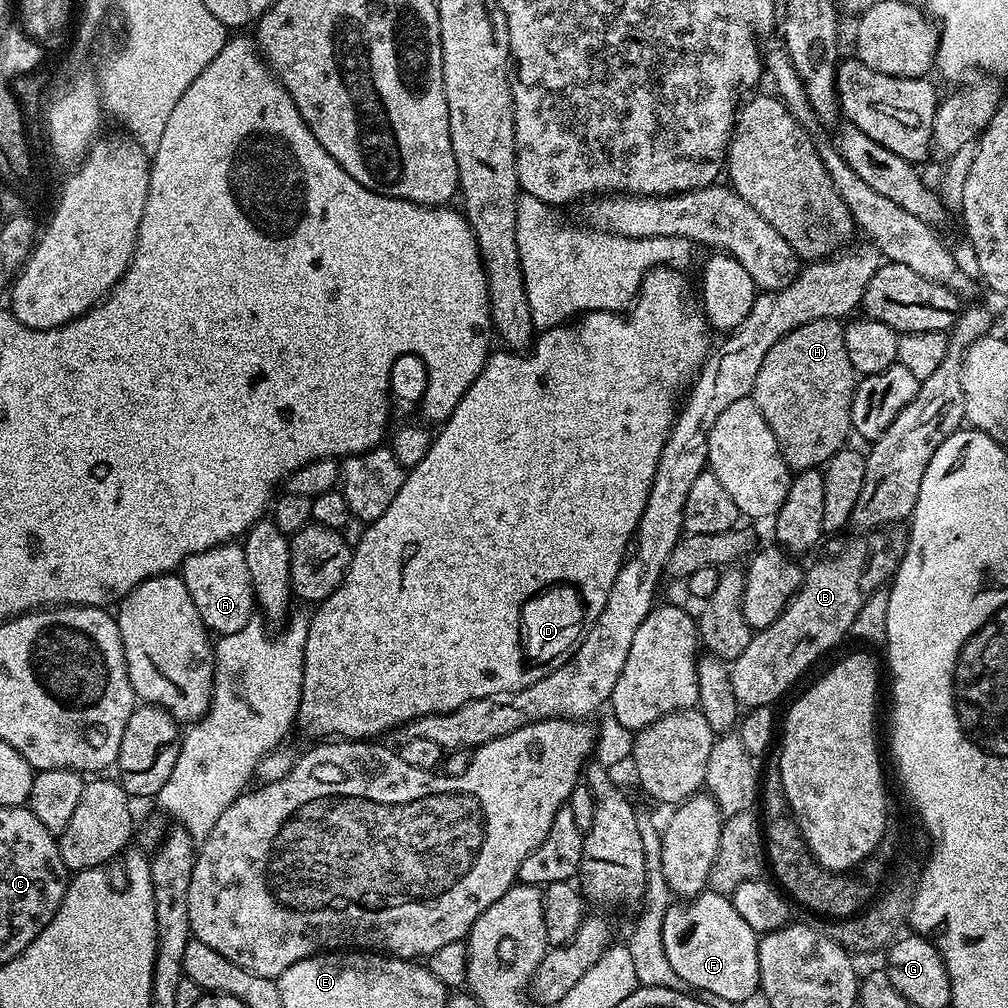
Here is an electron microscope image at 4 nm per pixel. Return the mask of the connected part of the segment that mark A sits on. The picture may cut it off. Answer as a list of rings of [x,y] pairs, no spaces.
[[[239,543],[219,544],[186,558],[182,575],[186,590],[190,590],[190,598],[194,598],[194,606],[198,606],[198,614],[209,633],[217,637],[234,634],[254,618],[256,596],[252,593],[246,554]]]

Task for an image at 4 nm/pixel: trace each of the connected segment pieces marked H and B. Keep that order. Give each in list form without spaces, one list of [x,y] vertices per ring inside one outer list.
[[[840,320],[806,322],[770,346],[770,354],[766,354],[766,358],[762,358],[762,366],[758,366],[750,399],[758,406],[762,418],[766,418],[770,430],[774,430],[782,458],[793,473],[820,468],[838,449],[849,443],[852,399],[857,383],[856,371],[854,366],[850,366],[850,358],[846,354],[844,324]]]
[[[868,530],[863,534],[856,534],[860,536],[848,536],[841,542],[841,544],[833,546],[832,556],[826,557],[825,560],[818,561],[812,569],[807,569],[807,571],[804,572],[804,581],[800,583],[800,588],[797,590],[796,595],[793,596],[792,599],[789,600],[787,606],[784,607],[783,614],[781,614],[780,617],[770,626],[759,629],[759,631],[753,635],[750,646],[746,646],[746,650],[742,650],[742,654],[738,654],[738,658],[731,661],[728,677],[730,678],[730,682],[734,688],[734,698],[738,703],[740,703],[740,705],[742,705],[745,709],[767,708],[775,705],[775,700],[778,699],[779,696],[782,695],[783,692],[786,691],[787,688],[790,687],[791,684],[794,683],[795,680],[798,679],[799,676],[802,675],[816,659],[819,658],[819,656],[826,655],[827,652],[830,651],[844,635],[846,637],[849,635],[849,632],[852,629],[852,623],[854,622],[856,616],[858,616],[858,612],[861,610],[863,604],[867,602],[867,599],[870,598],[875,590],[883,589],[886,581],[893,575],[893,573],[895,573],[896,565],[898,563],[898,548],[895,548],[895,546],[892,545],[892,540],[886,533],[887,531],[884,530]]]

